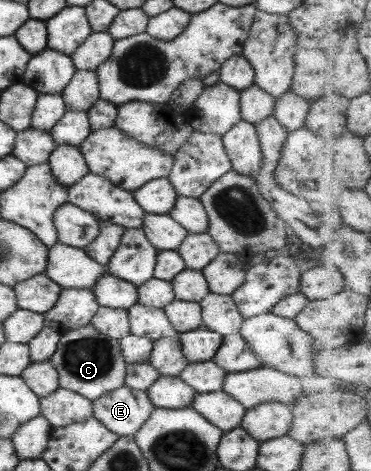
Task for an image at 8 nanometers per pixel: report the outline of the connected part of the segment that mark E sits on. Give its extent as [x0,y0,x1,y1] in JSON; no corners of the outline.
[91,386,152,437]

